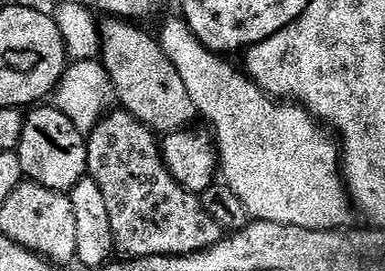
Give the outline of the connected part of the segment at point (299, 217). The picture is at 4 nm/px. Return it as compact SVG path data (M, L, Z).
M181 17L168 20L156 31L156 38L168 61L176 65L176 73L180 73L184 89L188 89L188 97L192 97L195 112L200 113L201 118L203 115L210 119L209 126L218 149L221 178L230 186L232 193L244 201L254 219L300 225L308 229L342 229L351 222L352 200L342 177L339 144L323 130L313 115L306 112L305 107L298 106L294 101L279 101L275 96L261 91L255 83L250 82L245 70L238 68L237 71L226 60L229 58L206 50L206 46L190 32L189 25Z

